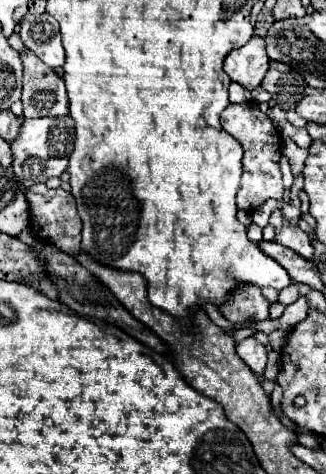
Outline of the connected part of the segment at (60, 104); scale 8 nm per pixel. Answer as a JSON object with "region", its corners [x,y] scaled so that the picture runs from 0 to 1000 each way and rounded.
{"region":[[[101,110],[64,114],[71,127],[71,245],[199,245],[212,241],[212,211],[193,165],[138,139]]]}

